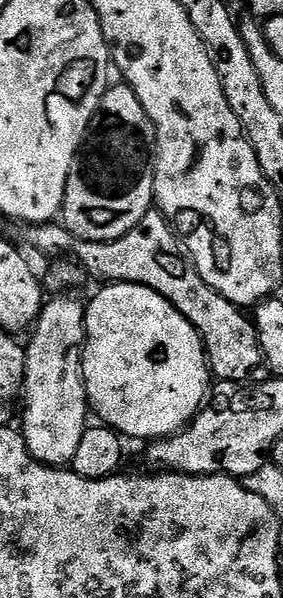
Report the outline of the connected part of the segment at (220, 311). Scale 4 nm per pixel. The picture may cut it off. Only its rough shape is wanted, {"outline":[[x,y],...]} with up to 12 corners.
{"outline":[[151,208],[116,241],[23,225],[47,259],[144,285],[193,323],[219,381],[264,364],[254,320],[201,279]]}

